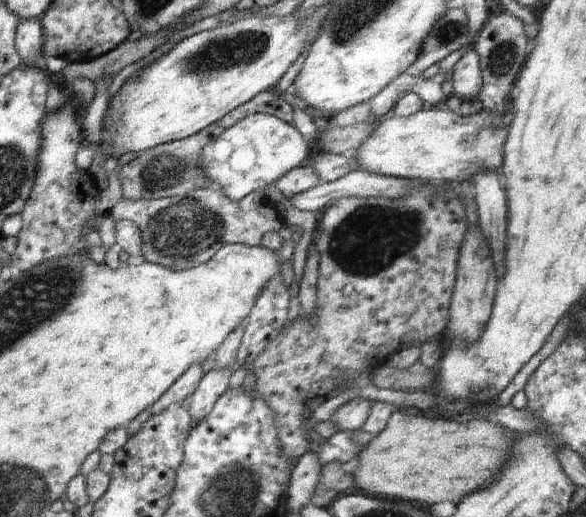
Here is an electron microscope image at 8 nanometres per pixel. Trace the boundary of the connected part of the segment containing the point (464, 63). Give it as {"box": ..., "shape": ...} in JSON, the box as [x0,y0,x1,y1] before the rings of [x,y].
{"box":[452,49,483,101],"shape":[[[476,49],[465,53],[452,69],[454,95],[459,100],[469,101],[477,97],[483,84],[481,76],[481,57]]]}

